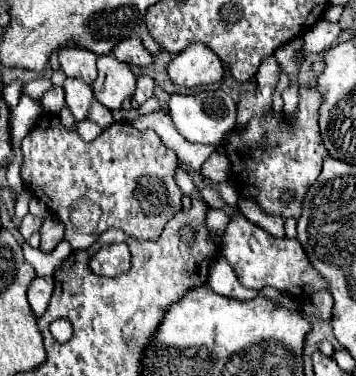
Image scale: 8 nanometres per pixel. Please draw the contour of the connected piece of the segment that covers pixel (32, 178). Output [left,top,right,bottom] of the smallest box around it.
[21,112,183,250]

